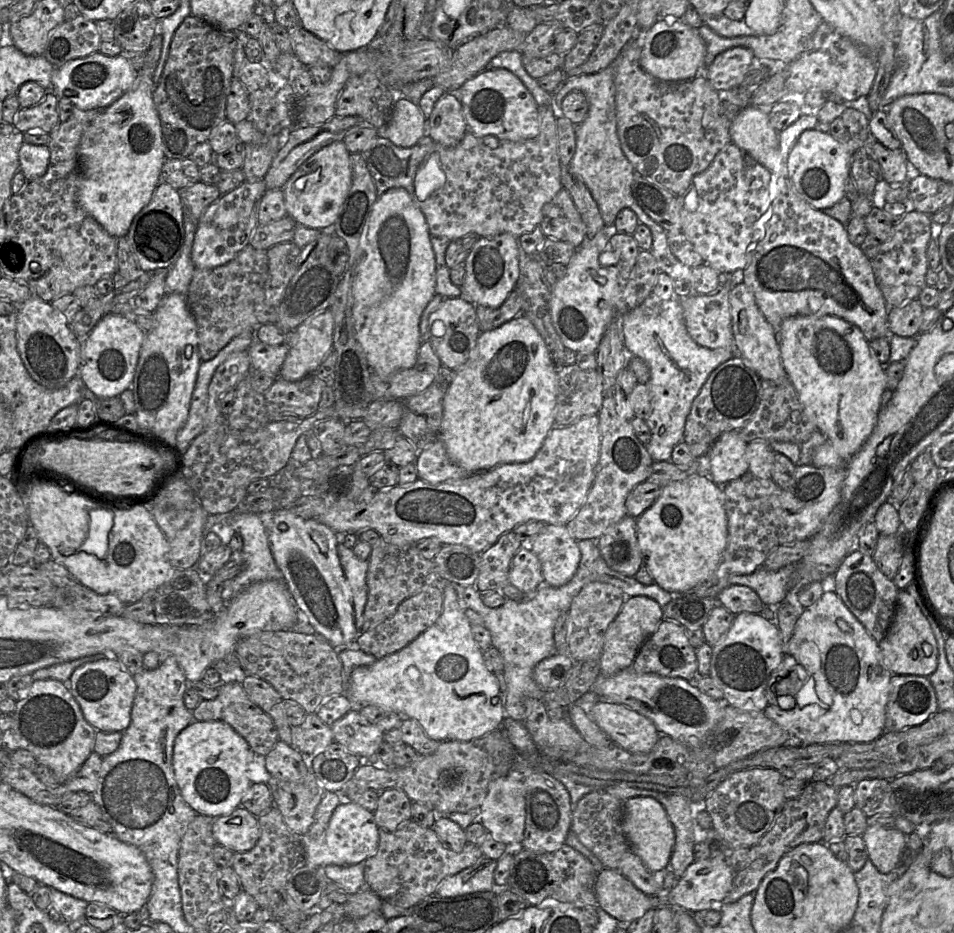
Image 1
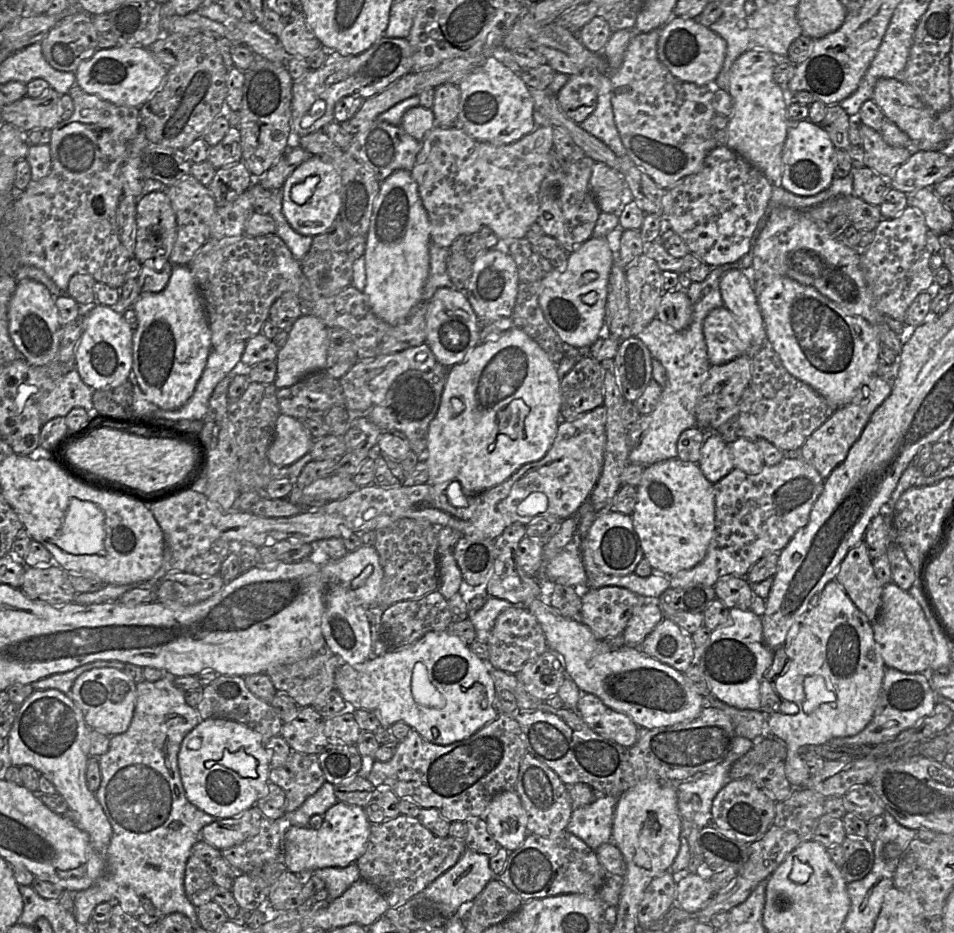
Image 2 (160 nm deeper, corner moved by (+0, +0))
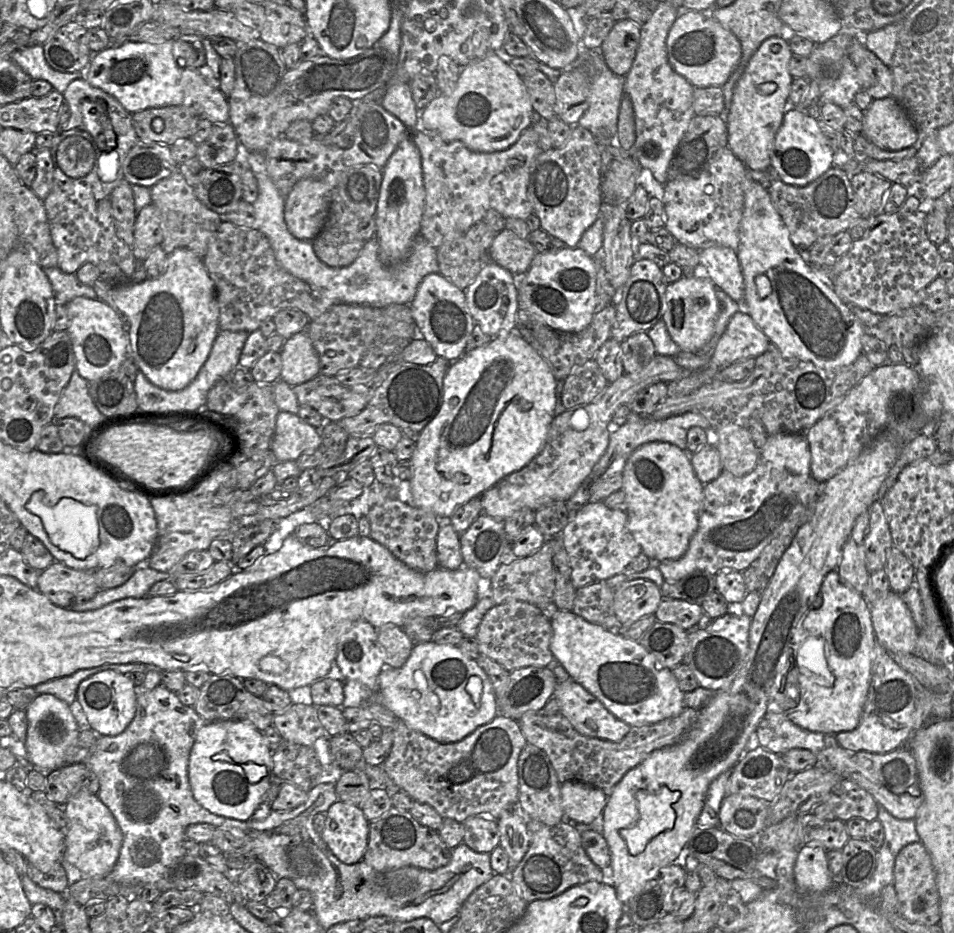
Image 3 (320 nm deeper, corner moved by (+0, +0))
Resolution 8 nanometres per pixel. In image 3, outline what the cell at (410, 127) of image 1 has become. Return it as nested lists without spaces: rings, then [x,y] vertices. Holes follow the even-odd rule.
[[[487,52],[482,58],[461,67],[459,79],[449,95],[438,94],[419,112],[419,127],[435,131],[446,142],[460,141],[475,152],[497,152],[512,146],[521,133],[534,120],[534,110],[522,78],[495,52]]]

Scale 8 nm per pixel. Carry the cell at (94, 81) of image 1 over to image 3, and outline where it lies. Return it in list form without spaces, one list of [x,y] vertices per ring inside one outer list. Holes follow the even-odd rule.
[[[173,40],[159,44],[147,42],[127,42],[119,47],[107,47],[93,53],[86,70],[86,81],[104,92],[114,96],[130,113],[147,108],[183,105],[194,108],[201,119],[208,119],[213,124],[228,122],[229,103],[219,88],[211,86],[198,68],[180,67],[173,56]]]

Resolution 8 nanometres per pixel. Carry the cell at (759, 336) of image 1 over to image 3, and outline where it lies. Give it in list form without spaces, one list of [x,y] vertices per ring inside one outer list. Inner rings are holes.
[[[712,246],[698,251],[700,265],[715,287],[742,304],[745,285],[736,252],[724,246]]]

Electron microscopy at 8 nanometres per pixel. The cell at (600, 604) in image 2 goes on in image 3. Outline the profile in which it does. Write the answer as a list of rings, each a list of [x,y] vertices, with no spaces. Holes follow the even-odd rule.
[[[635,579],[614,590],[614,612],[622,625],[632,624],[644,616],[655,614],[663,599],[661,588],[655,583]]]

